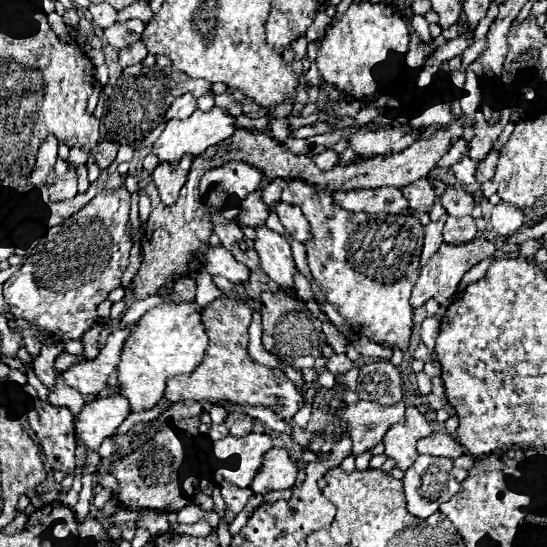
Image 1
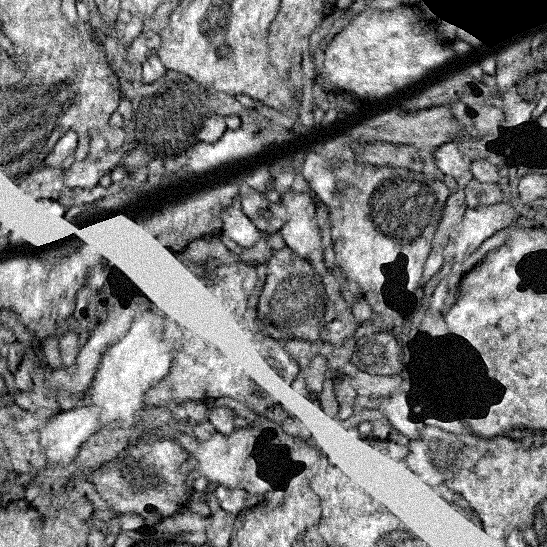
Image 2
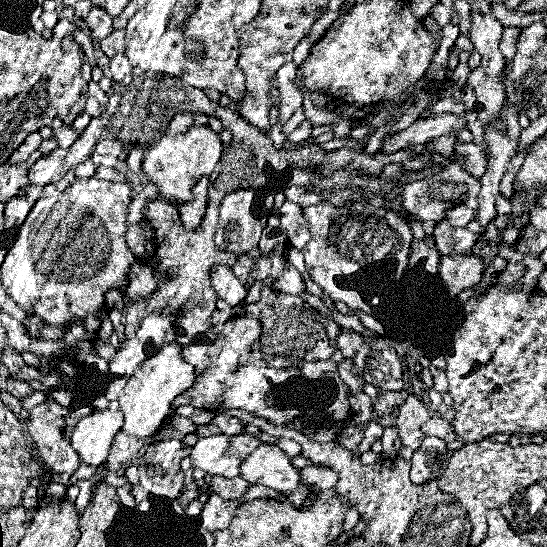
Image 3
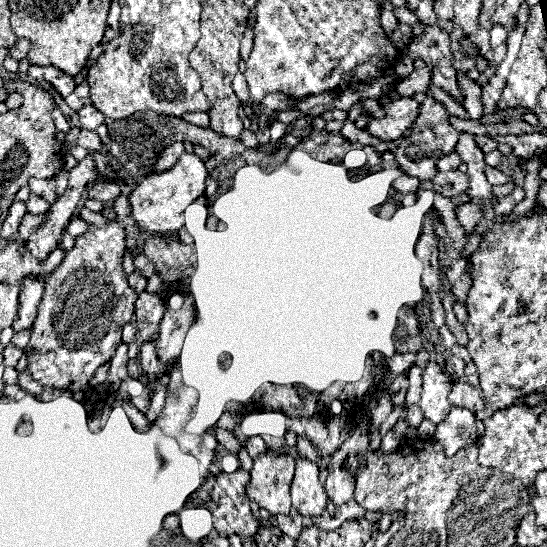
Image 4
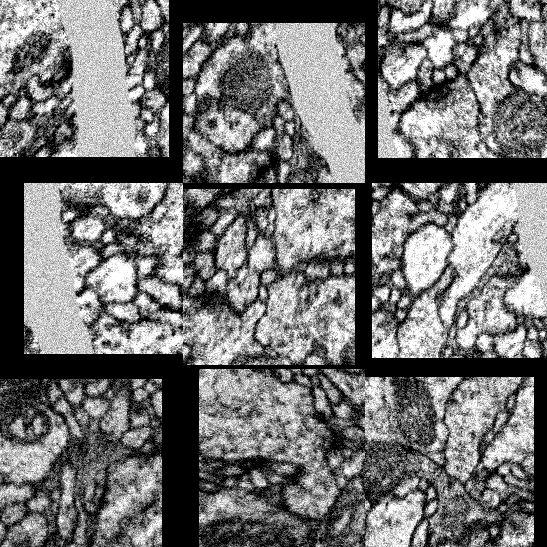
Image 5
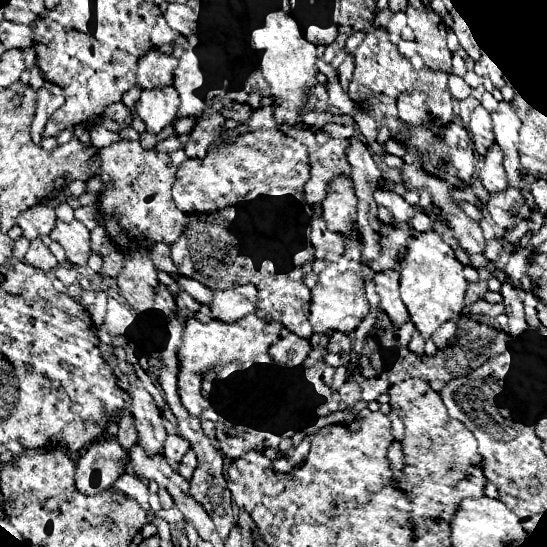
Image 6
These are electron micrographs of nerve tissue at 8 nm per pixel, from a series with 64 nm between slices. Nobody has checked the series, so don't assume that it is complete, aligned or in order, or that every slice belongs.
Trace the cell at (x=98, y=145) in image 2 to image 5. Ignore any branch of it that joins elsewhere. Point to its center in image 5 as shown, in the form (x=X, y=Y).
(x=37, y=93)

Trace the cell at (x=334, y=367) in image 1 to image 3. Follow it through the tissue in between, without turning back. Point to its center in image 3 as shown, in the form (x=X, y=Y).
(x=351, y=340)

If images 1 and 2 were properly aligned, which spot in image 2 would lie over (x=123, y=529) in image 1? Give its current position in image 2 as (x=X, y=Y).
(x=100, y=536)

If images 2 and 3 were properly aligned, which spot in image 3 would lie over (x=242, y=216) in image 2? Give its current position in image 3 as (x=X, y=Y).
(x=233, y=279)

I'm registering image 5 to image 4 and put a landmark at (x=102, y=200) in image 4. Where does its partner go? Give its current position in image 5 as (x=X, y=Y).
(x=140, y=115)

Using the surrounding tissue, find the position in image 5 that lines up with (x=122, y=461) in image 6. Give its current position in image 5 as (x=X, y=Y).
(x=150, y=428)

